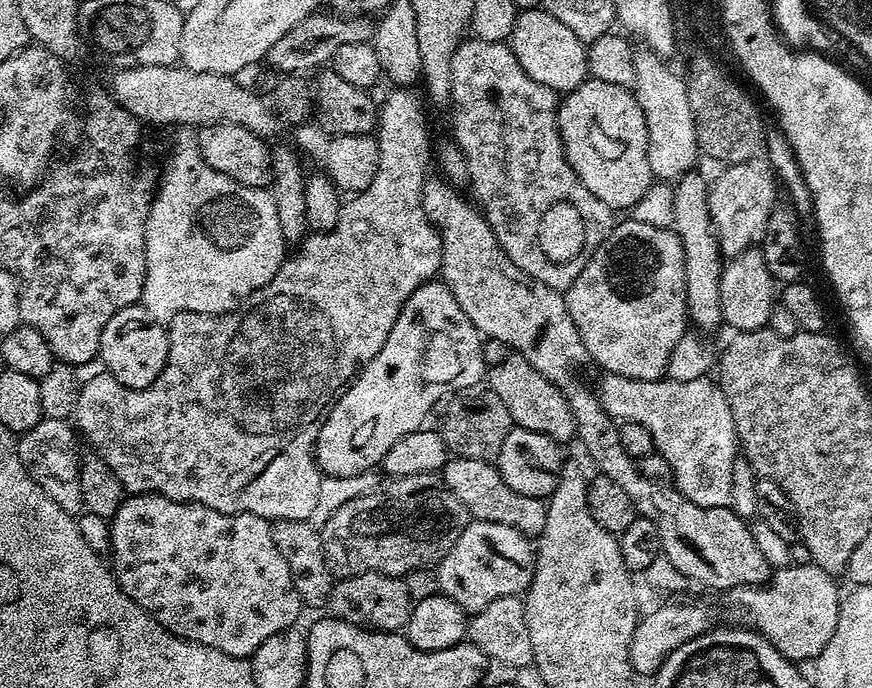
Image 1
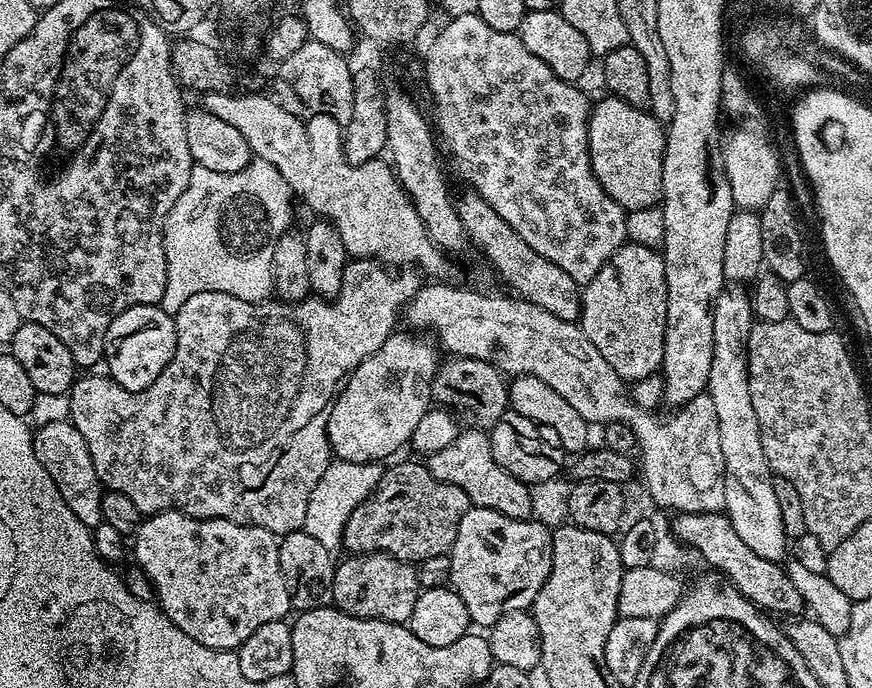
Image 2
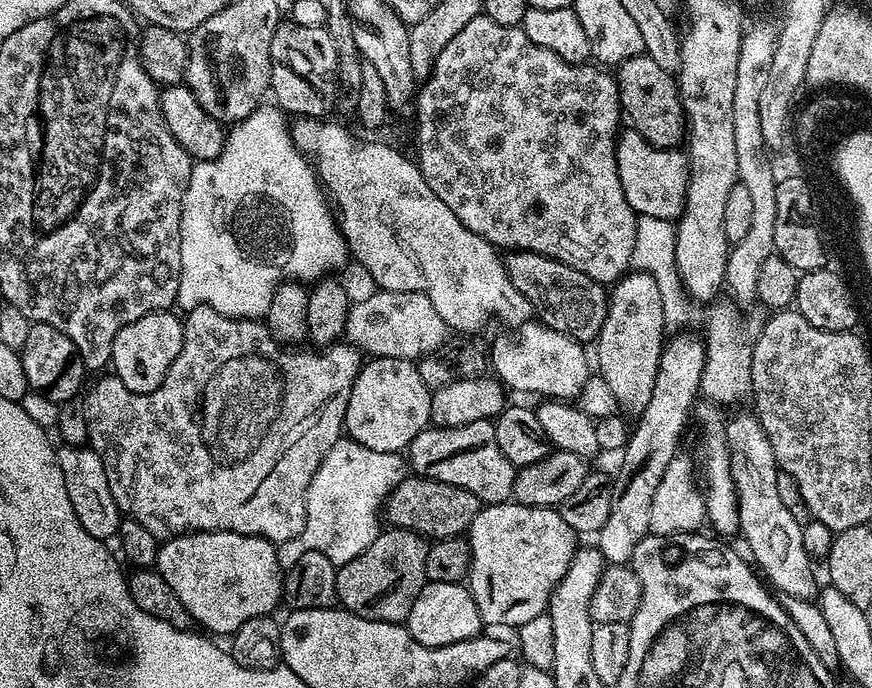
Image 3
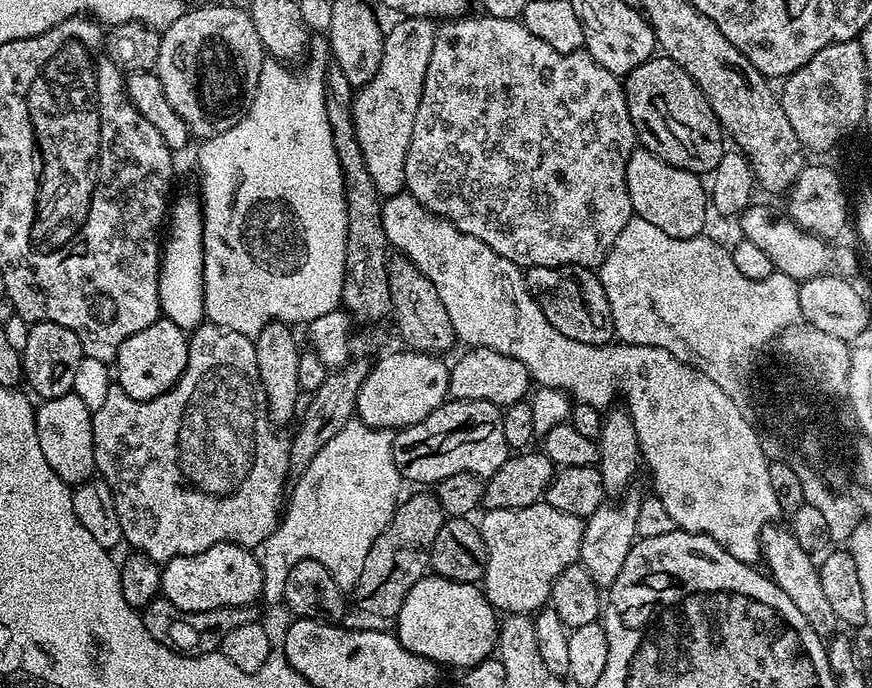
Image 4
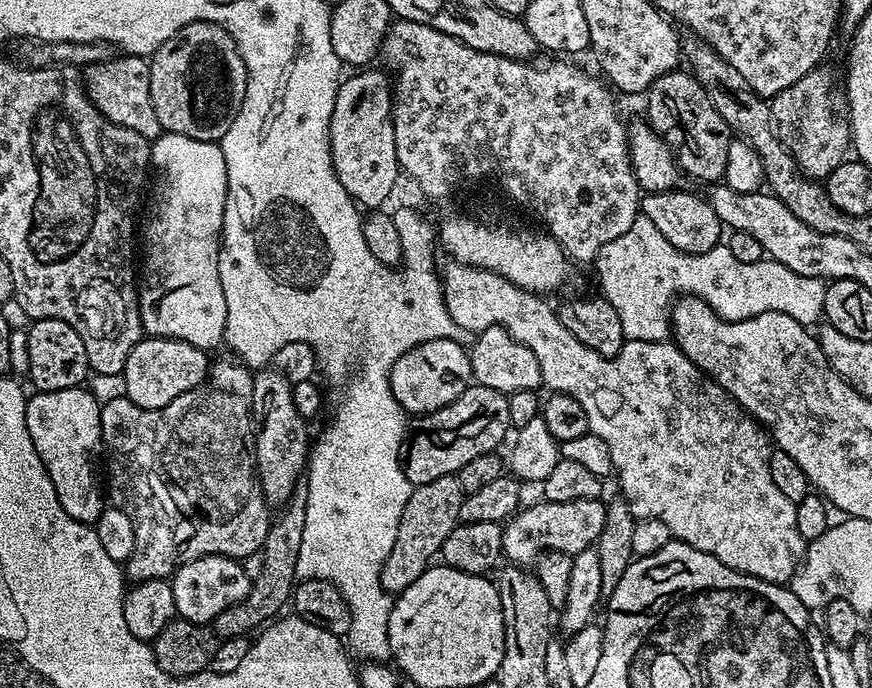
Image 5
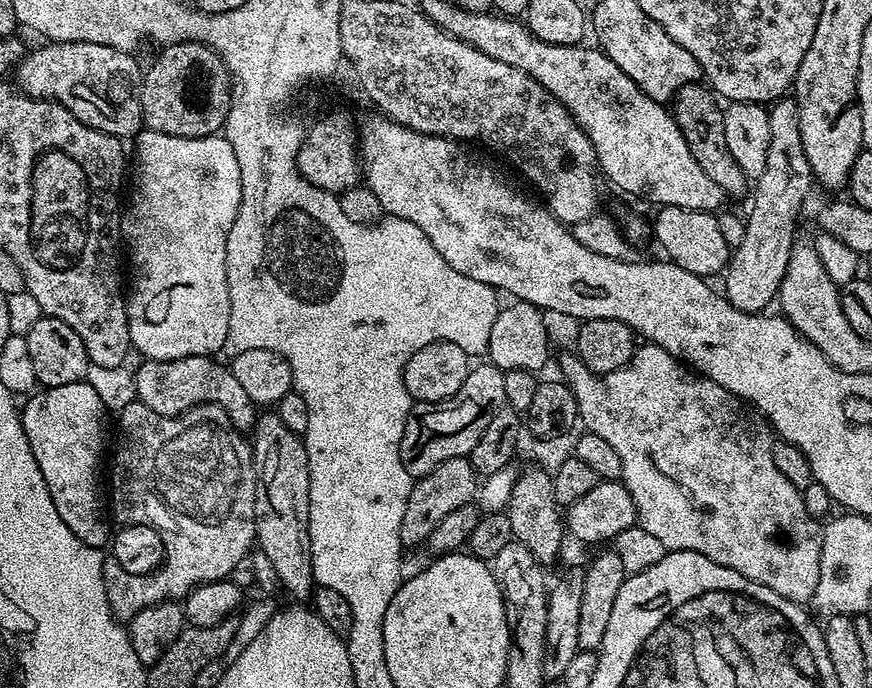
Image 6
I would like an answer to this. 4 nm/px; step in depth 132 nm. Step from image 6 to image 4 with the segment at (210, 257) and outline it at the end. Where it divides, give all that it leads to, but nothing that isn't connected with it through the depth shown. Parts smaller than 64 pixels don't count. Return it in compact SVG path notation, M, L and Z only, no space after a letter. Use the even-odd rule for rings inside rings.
M195 195L173 203L166 221L167 239L160 260L160 311L163 319L185 330L205 323L204 314L204 210Z

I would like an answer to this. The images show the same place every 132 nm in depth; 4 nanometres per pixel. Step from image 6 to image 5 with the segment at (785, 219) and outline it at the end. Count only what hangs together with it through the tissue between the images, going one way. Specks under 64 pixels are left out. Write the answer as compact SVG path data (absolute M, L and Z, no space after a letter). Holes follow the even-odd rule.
M817 66L806 78L798 78L794 86L786 86L770 100L776 136L790 150L796 167L813 182L827 180L850 152L850 124L841 115L842 88L836 85L835 74L824 67Z

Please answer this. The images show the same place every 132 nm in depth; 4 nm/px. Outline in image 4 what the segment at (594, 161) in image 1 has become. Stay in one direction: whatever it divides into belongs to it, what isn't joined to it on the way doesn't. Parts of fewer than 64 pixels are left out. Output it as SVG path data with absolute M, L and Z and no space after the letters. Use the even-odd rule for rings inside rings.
M637 150L626 162L626 186L632 211L670 234L670 238L694 238L705 231L710 213L710 192L699 175L662 162L652 152Z

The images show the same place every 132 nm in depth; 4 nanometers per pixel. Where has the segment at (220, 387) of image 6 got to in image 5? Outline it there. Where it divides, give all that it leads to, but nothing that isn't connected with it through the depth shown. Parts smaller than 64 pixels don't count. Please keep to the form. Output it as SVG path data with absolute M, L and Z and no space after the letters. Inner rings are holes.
M161 336L141 338L134 350L130 350L130 358L126 358L122 373L124 395L143 408L161 408L204 383L209 367L209 353L198 346L190 346L190 342L167 340Z

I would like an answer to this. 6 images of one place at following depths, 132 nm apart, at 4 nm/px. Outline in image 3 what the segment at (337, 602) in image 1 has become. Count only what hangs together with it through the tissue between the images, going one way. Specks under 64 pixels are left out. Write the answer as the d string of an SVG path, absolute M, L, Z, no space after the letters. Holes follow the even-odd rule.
M385 527L380 535L374 538L374 542L370 542L367 550L358 554L358 558L337 567L336 598L339 607L362 618L404 624L410 614L410 606L414 606L414 598L418 598L426 583L426 554L429 547L429 541L419 536L417 532L411 532L405 528Z

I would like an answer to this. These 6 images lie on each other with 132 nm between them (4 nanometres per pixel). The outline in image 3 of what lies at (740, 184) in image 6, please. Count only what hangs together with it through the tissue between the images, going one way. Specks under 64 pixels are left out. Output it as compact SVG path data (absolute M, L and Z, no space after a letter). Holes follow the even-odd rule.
M647 54L626 58L615 69L614 75L620 111L626 117L627 123L628 120L632 123L629 124L631 131L642 134L646 142L659 148L680 148L686 140L686 121L677 77L662 70L662 66L658 66L658 62L654 62L654 58Z

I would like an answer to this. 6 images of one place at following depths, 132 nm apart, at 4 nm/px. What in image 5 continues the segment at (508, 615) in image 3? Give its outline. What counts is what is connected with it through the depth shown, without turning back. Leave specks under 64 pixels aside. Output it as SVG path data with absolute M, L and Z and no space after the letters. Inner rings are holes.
M603 499L579 500L578 502L539 502L529 508L521 507L503 525L504 551L513 565L535 565L541 553L565 552L570 557L595 545L598 534L602 534L602 522L606 522L606 504Z

